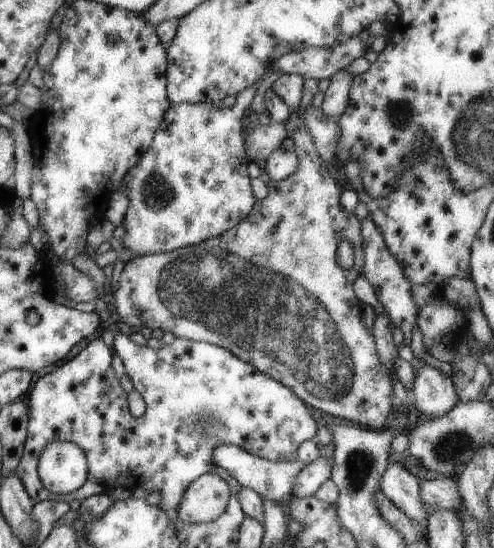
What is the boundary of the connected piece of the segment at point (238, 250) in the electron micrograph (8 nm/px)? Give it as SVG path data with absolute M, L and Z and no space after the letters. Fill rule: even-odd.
M306 79L302 92L302 99L299 108L294 109L299 114L299 126L293 134L292 139L295 143L295 150L299 159L297 170L283 180L276 181L271 179L268 186L268 194L262 199L255 201L251 212L237 226L230 228L227 232L219 236L201 241L198 245L181 247L176 251L166 253L155 253L150 255L138 256L125 263L119 279L119 288L114 292L112 306L123 321L130 324L134 330L145 331L145 328L159 328L163 332L171 332L175 337L183 337L194 341L205 341L229 349L237 358L250 362L259 372L274 378L277 382L288 386L307 406L316 408L329 414L330 416L339 416L349 422L354 422L358 426L371 428L375 431L385 427L385 420L392 412L391 396L395 377L392 376L389 369L382 363L377 352L376 342L372 331L363 326L360 312L362 302L357 299L353 291L354 281L362 274L364 265L364 242L361 232L362 222L357 218L354 211L347 211L341 207L339 198L341 191L335 184L333 176L329 174L324 160L317 154L314 140L308 131L302 112L311 105L313 96L319 92L318 79ZM341 240L348 240L354 246L354 265L350 269L344 269L339 266L336 259L337 245Z

